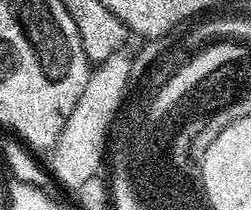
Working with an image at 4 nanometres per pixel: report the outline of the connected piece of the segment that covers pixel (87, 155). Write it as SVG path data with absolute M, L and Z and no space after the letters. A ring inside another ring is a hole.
M124 49L118 50L98 63L92 69L84 92L76 95L68 111L65 128L62 129L61 136L53 147L51 154L53 162L49 164L52 175L62 187L67 186L71 190L77 190L85 184L85 181L96 177L101 172L97 166L97 160L107 148L107 122L109 122L111 110L115 110L119 98L126 98L129 94L131 60L126 54Z

